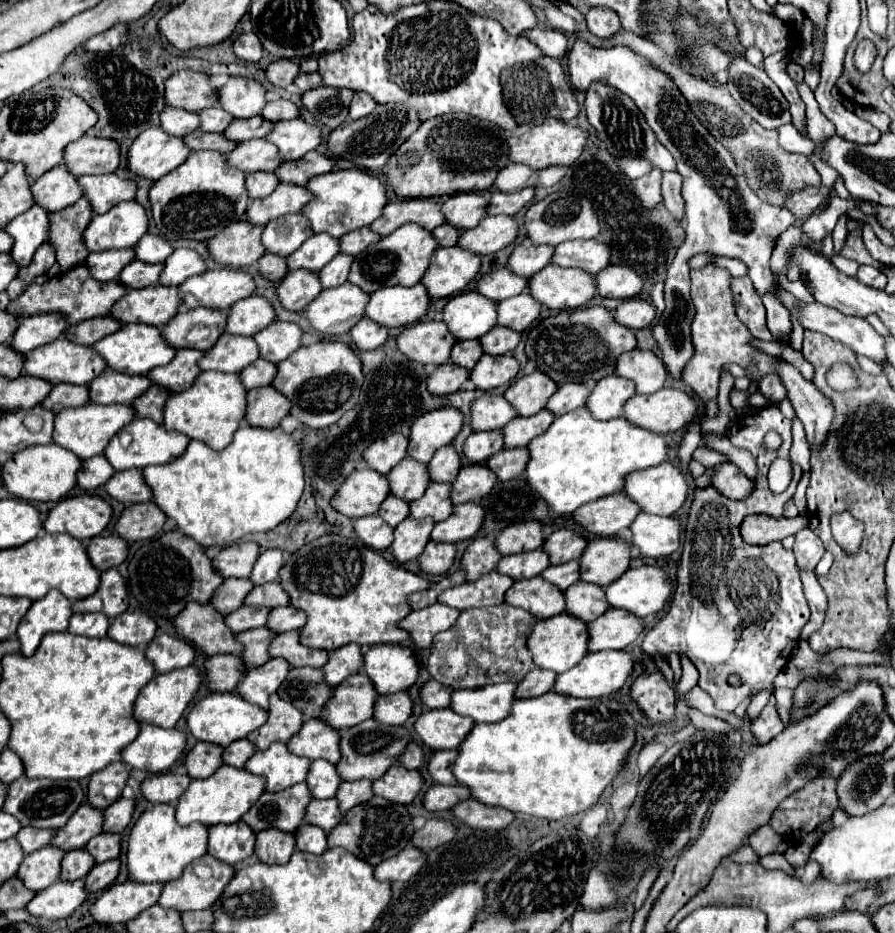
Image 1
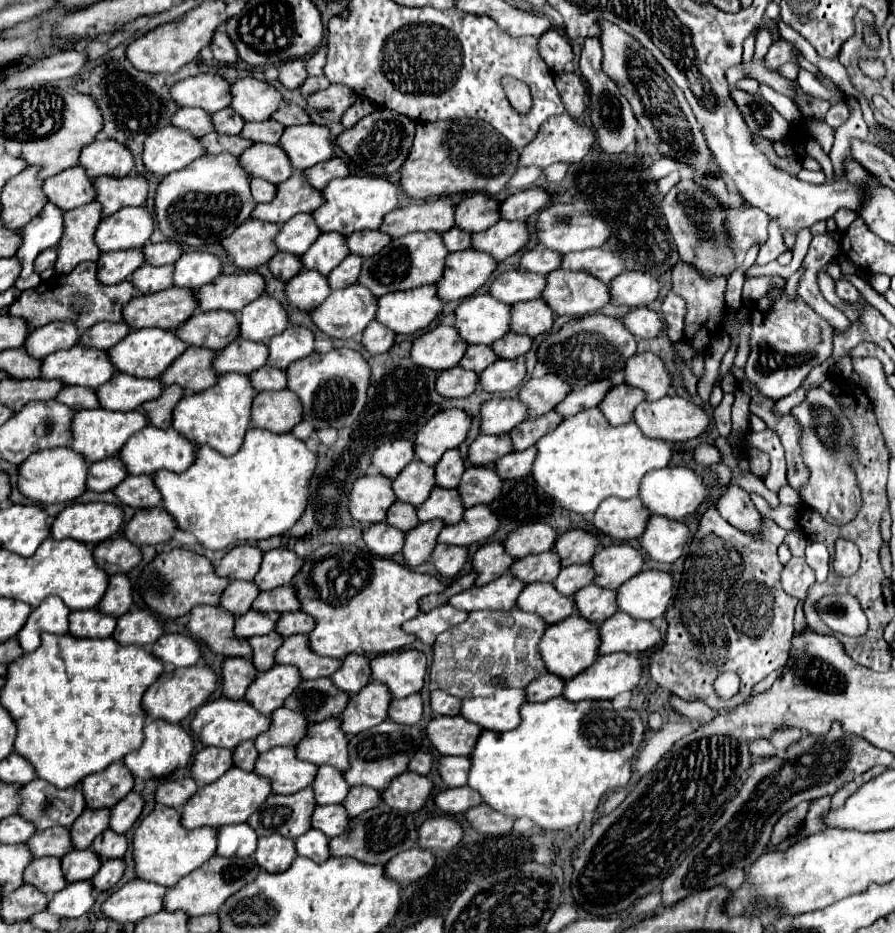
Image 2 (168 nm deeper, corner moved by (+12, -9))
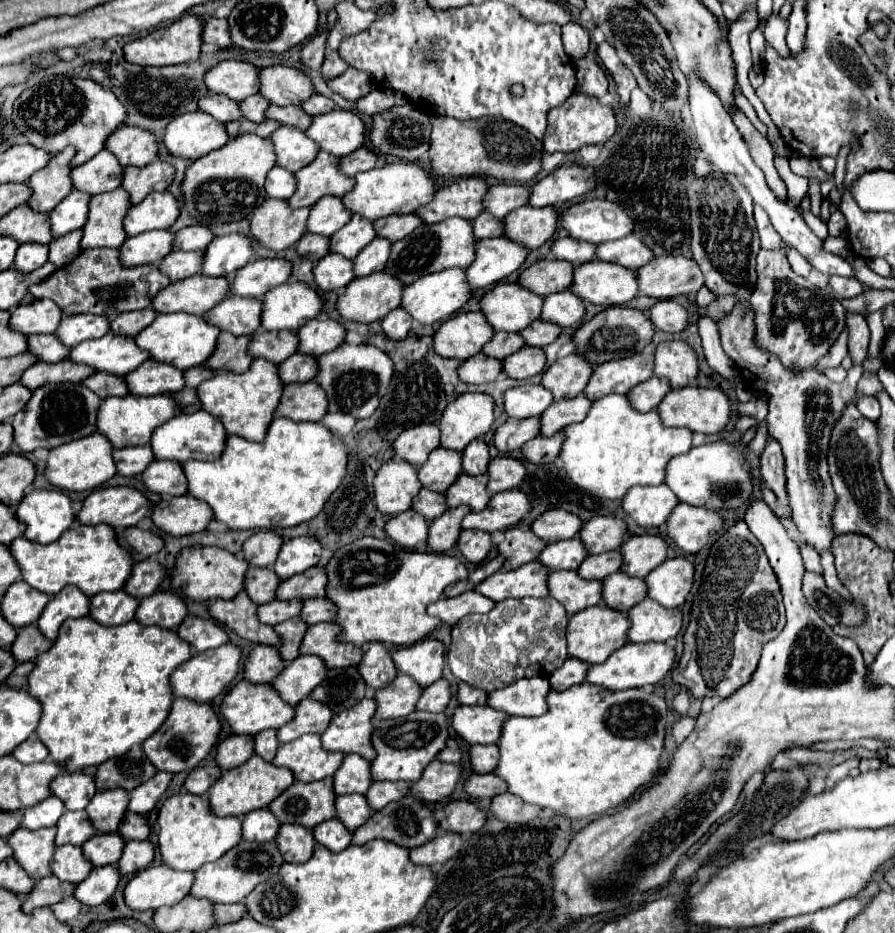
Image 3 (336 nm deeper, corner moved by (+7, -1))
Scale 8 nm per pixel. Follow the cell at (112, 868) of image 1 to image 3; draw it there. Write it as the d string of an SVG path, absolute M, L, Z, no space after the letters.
M130 840L118 862L118 870L122 874L140 872L154 860L154 854L156 854L156 850L150 840Z

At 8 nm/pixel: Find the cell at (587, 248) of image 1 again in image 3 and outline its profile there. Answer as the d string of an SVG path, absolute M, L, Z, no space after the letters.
M632 234L614 242L598 244L598 260L616 262L630 270L638 270L640 266L646 266L650 260L654 260L654 252L636 234Z

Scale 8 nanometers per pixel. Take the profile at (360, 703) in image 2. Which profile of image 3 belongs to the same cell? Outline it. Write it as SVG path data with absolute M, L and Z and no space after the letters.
M398 674L396 680L392 680L384 690L378 690L376 702L378 710L374 714L376 720L392 720L392 718L404 718L410 712L416 710L416 702L422 696L422 686L416 684L410 676Z

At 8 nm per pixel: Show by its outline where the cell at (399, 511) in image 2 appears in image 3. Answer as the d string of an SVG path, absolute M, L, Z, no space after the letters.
M422 488L420 494L414 498L412 508L416 512L424 514L424 518L434 520L434 518L442 516L448 510L448 504L446 504L446 496L442 492L432 492L432 490Z

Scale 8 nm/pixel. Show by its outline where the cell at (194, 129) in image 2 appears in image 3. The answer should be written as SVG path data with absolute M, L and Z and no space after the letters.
M210 94L200 100L200 110L206 114L212 114L220 122L230 122L230 120L240 120L242 112L236 100L224 96L224 94Z

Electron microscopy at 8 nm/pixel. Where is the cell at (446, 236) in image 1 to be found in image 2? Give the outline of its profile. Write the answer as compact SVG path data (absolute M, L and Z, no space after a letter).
M453 226L451 230L447 230L443 234L443 244L449 252L457 252L457 250L467 250L471 246L471 234L465 234L463 230L459 230L457 226Z

